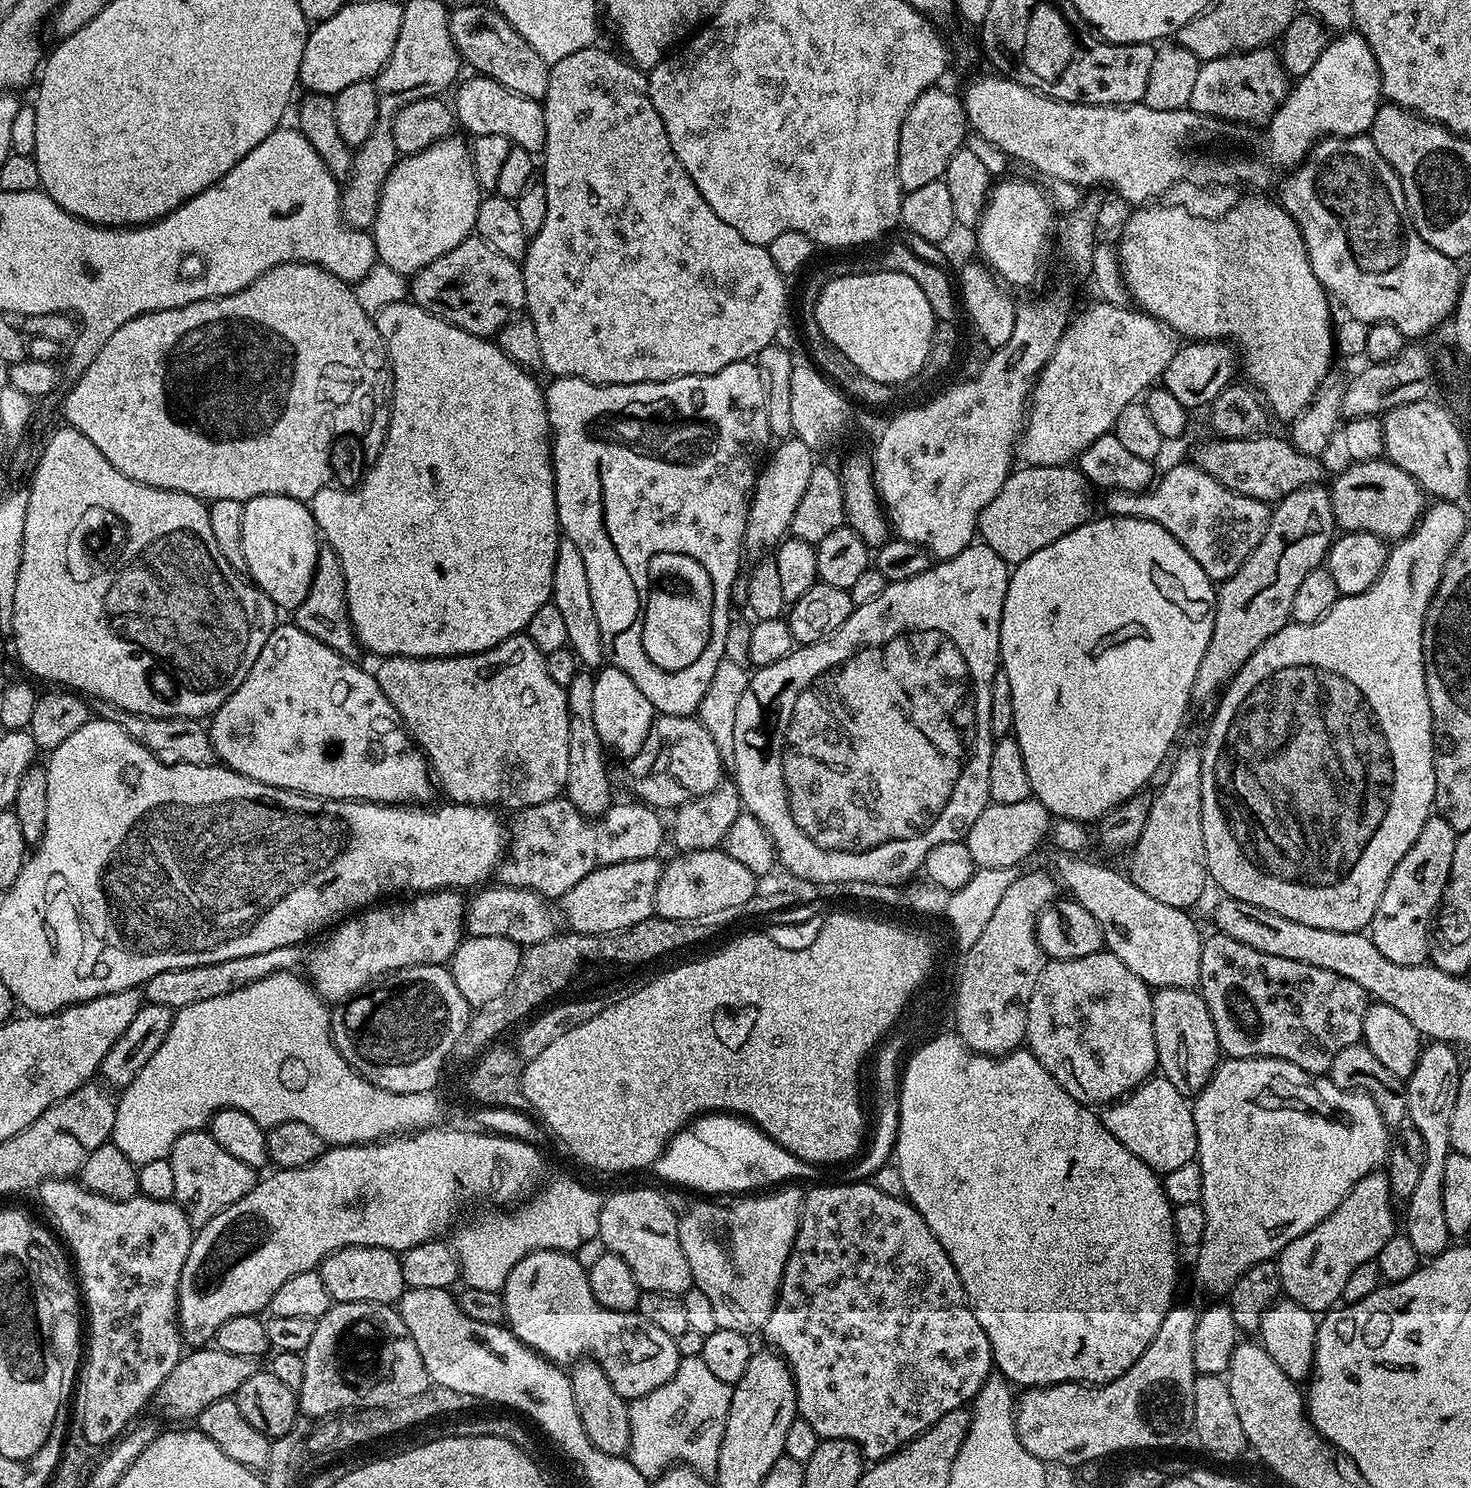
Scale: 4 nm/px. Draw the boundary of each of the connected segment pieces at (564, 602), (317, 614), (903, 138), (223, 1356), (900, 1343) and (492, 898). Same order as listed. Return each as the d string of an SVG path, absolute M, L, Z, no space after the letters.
M567 538L561 539L554 562L554 582L552 583L551 603L558 606L562 614L568 635L568 647L572 649L576 659L588 670L596 670L605 663L602 634L598 630L598 618L594 618L594 602L590 599L590 582L586 579L586 562L582 562L582 554L578 546Z
M321 547L310 590L304 601L294 610L294 622L302 630L306 630L310 638L318 638L339 656L355 661L356 655L361 655L360 641L356 639L356 632L352 628L348 613L346 578L342 574L342 562L338 562L338 554L333 548Z
M933 86L924 91L918 102L910 106L898 138L898 178L901 189L904 192L918 190L918 186L941 179L946 166L950 166L950 158L954 158L959 148L965 147L964 135L969 135L969 132L964 102L957 93L955 96L947 92L944 86Z
M200 1346L189 1354L181 1355L180 1361L170 1370L170 1374L162 1382L162 1386L152 1397L150 1404L164 1416L172 1420L188 1420L199 1418L202 1410L219 1400L235 1397L238 1386L250 1378L250 1374L258 1371L258 1364L251 1356L226 1354L226 1350L215 1346Z
M872 1182L856 1183L860 1184L828 1184L825 1188L812 1188L809 1192L805 1191L803 1193L800 1205L800 1225L796 1231L794 1246L790 1250L788 1261L784 1267L784 1277L780 1283L780 1293L776 1295L776 1305L766 1322L766 1326L762 1330L762 1336L765 1336L772 1343L769 1345L784 1357L785 1362L792 1369L792 1377L796 1383L796 1411L799 1419L810 1422L810 1426L814 1426L814 1434L818 1434L821 1440L849 1440L850 1442L854 1442L860 1447L860 1452L864 1456L865 1461L875 1462L877 1460L884 1460L900 1448L906 1447L911 1440L918 1438L918 1434L922 1434L930 1426L934 1426L934 1422L938 1422L938 1418L950 1414L950 1410L958 1410L975 1400L978 1390L982 1390L982 1386L989 1376L993 1375L994 1365L992 1363L990 1338L986 1338L986 1330L982 1330L982 1326L978 1326L978 1318L974 1318L972 1308L968 1305L968 1296L964 1293L962 1282L958 1278L958 1274L954 1270L954 1266L950 1262L946 1250L942 1250L938 1238L934 1238L930 1226L926 1226L922 1214L918 1214L918 1210L912 1204L909 1204L907 1199L901 1198L899 1195L897 1195L898 1197L891 1196L890 1193L883 1192L880 1188L875 1188Z
M481 887L475 893L477 896L473 900L467 901L464 914L464 926L467 935L510 938L521 946L543 944L544 941L554 936L557 931L555 929L557 917L554 912L554 917L552 917L552 912L548 909L549 901L539 892L531 892L529 888L488 887Z

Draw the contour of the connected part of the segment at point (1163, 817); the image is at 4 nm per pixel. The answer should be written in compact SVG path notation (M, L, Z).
M1199 743L1182 744L1171 757L1172 769L1164 785L1151 797L1146 826L1130 848L1132 861L1126 874L1142 894L1150 894L1166 906L1192 910L1210 888L1210 877L1202 842L1202 748Z

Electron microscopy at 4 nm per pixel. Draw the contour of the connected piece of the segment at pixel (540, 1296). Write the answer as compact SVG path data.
M538 1250L532 1252L526 1258L522 1258L510 1270L502 1289L504 1298L504 1319L507 1327L528 1348L546 1359L556 1362L560 1356L560 1316L564 1319L564 1344L572 1358L583 1354L585 1357L595 1360L596 1364L610 1378L614 1390L631 1402L639 1396L650 1394L650 1390L658 1390L678 1370L682 1359L682 1351L678 1345L677 1337L666 1334L666 1330L658 1330L654 1322L640 1315L639 1311L619 1312L603 1308L596 1303L594 1294L590 1290L588 1281L588 1269L582 1263L576 1261L577 1257L570 1252L558 1250Z

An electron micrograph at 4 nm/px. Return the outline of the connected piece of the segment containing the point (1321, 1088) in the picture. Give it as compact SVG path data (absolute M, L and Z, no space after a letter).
M1255 1056L1245 1060L1225 1059L1216 1065L1216 1072L1208 1080L1208 1085L1195 1093L1191 1101L1194 1114L1194 1130L1198 1138L1196 1147L1196 1160L1202 1170L1202 1190L1200 1191L1200 1203L1204 1206L1206 1218L1206 1230L1202 1234L1202 1242L1196 1256L1196 1280L1212 1295L1212 1298L1224 1298L1229 1295L1240 1276L1246 1274L1251 1267L1264 1261L1271 1261L1279 1257L1280 1251L1294 1238L1306 1234L1318 1222L1325 1220L1333 1210L1350 1194L1350 1190L1362 1178L1377 1171L1389 1159L1388 1148L1389 1125L1384 1123L1378 1106L1366 1094L1361 1092L1347 1092L1328 1079L1327 1075L1307 1072L1298 1066L1294 1066L1285 1060L1275 1060L1265 1056Z

